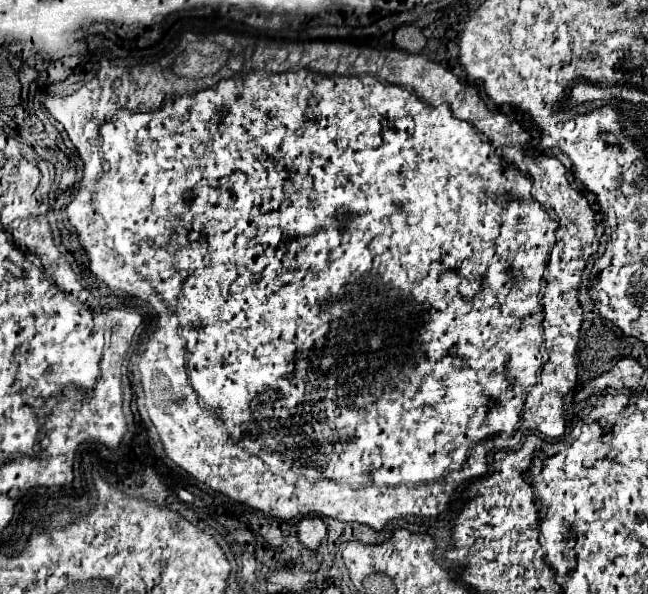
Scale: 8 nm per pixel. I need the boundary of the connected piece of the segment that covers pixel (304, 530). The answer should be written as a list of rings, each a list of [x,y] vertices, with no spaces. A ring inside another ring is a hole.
[[[305,517],[299,523],[299,541],[307,549],[317,549],[321,539],[325,537],[325,533],[327,533],[325,523],[319,517]]]

